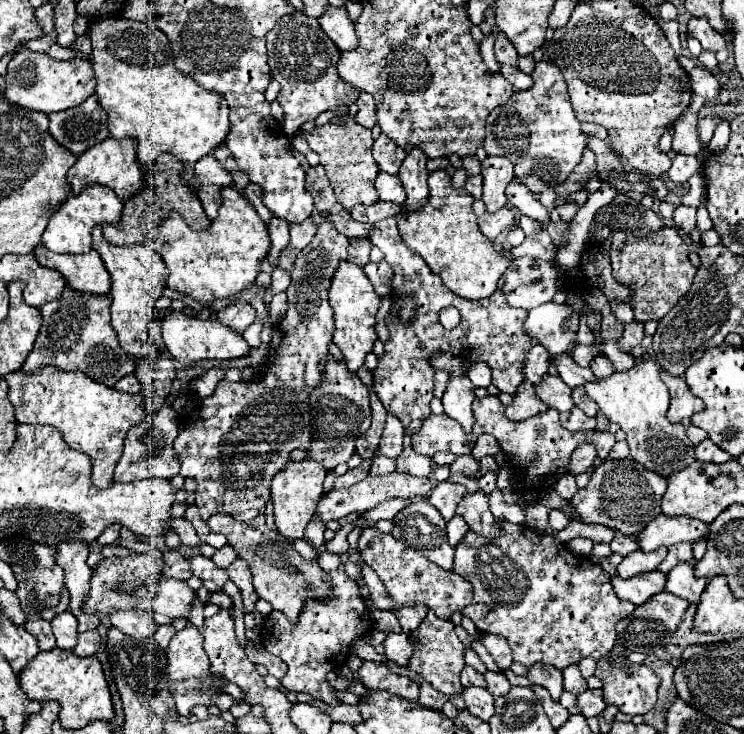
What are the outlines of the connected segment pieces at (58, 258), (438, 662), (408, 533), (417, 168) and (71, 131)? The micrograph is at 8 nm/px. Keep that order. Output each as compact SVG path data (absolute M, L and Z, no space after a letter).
M38 246L34 254L42 266L62 272L70 288L96 296L110 296L110 274L104 262L100 260L98 252L92 250L88 254L68 256L68 254L54 254L48 252L48 248Z
M432 610L424 618L424 622L410 634L412 646L414 646L414 656L410 660L410 670L418 672L422 680L430 682L438 692L446 694L448 698L454 696L456 708L464 710L466 702L462 698L462 684L460 684L460 672L464 668L464 650L466 646L458 640L454 632L454 624L450 620L440 620Z
M428 500L400 510L392 522L392 536L396 540L404 540L410 548L416 548L422 556L428 556L444 570L452 570L454 548L448 544L448 540L444 540L446 522Z
M414 148L404 164L400 166L398 178L406 190L406 202L402 204L406 212L420 210L428 202L428 170L426 170L426 156L420 152L420 148Z
M90 96L84 104L54 112L50 118L50 134L58 144L74 152L76 156L84 154L94 144L100 144L110 136L108 114L98 104L96 96Z

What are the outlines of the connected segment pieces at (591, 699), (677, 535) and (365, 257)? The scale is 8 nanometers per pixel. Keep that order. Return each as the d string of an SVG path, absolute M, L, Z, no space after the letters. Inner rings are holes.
M586 690L584 694L578 696L578 706L582 708L582 714L586 718L602 714L606 708L604 698L602 698L602 690Z
M660 514L656 520L652 520L652 524L648 524L648 528L644 528L644 532L640 532L640 536L636 536L636 540L644 552L652 552L660 546L672 546L680 542L694 544L708 534L710 528L700 520L692 520L686 516L670 518Z
M350 238L348 260L364 268L370 262L370 250L372 250L372 244L368 244L368 238Z

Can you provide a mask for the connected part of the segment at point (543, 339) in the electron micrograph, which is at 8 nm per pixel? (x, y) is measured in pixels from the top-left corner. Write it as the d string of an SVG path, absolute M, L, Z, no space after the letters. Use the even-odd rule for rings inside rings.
M548 302L528 314L524 328L526 334L536 338L550 354L562 354L574 348L578 320L570 306Z

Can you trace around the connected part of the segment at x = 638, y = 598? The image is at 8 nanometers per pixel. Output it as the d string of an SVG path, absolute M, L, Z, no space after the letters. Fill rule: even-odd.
M654 570L654 572L646 572L646 574L640 574L640 576L632 576L628 580L620 578L620 576L614 576L612 578L612 586L614 586L614 592L624 598L624 600L630 600L632 604L640 606L644 604L648 598L652 598L654 594L662 592L664 590L664 584L666 584L666 574Z

